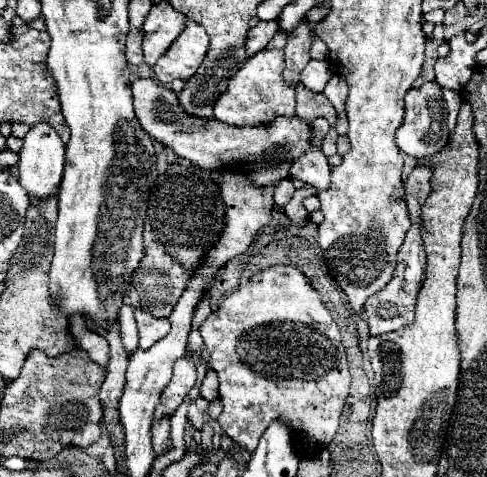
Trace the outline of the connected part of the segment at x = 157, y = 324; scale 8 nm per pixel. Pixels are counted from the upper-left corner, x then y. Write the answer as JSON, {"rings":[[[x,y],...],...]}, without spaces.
{"rings":[[[136,310],[136,322],[140,332],[140,348],[148,350],[152,344],[162,340],[170,332],[170,320],[168,318],[156,318],[148,312]]]}

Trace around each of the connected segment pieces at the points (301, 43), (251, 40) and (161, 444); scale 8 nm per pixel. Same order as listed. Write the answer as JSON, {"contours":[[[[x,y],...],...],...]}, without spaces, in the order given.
{"contours":[[[[304,20],[302,24],[298,24],[294,34],[288,36],[288,44],[284,48],[286,68],[284,68],[282,76],[290,86],[296,86],[300,82],[300,72],[306,66],[306,62],[310,60],[310,44],[312,44],[310,30]]],[[[276,20],[274,22],[260,22],[254,28],[250,28],[248,38],[246,38],[246,54],[254,56],[256,52],[264,50],[276,32],[278,32]]],[[[164,416],[160,420],[152,422],[152,446],[154,454],[166,454],[172,450],[172,440],[170,440],[170,418]]]]}

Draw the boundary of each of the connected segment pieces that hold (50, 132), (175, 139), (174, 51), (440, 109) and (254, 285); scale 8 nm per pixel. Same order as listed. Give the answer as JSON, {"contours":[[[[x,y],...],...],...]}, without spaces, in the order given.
{"contours":[[[[36,124],[24,136],[24,146],[20,150],[20,184],[28,192],[32,202],[46,200],[56,194],[64,172],[64,144],[60,136],[48,124]]],[[[138,78],[132,82],[134,94],[134,110],[142,128],[160,144],[168,146],[176,156],[202,166],[212,174],[230,172],[236,166],[236,172],[244,172],[250,176],[254,186],[278,184],[288,178],[290,166],[306,154],[310,146],[310,130],[312,126],[298,116],[276,116],[270,124],[260,126],[228,126],[214,118],[192,116],[182,110],[178,94],[160,86],[154,78]]],[[[186,18],[182,34],[170,44],[166,54],[154,64],[154,74],[162,84],[176,78],[188,80],[204,60],[208,50],[208,34],[196,20]]],[[[428,80],[422,86],[408,90],[404,96],[404,102],[406,102],[404,122],[396,132],[398,148],[416,160],[422,160],[440,152],[448,142],[448,128],[446,128],[448,110],[442,98],[442,86],[436,80]]],[[[280,264],[256,272],[222,302],[220,310],[204,320],[200,334],[210,352],[210,368],[220,380],[220,400],[224,410],[218,422],[234,442],[248,452],[254,452],[264,430],[274,420],[282,420],[296,432],[300,450],[316,452],[328,448],[338,432],[352,376],[336,320],[324,306],[320,294],[296,266]]]]}

